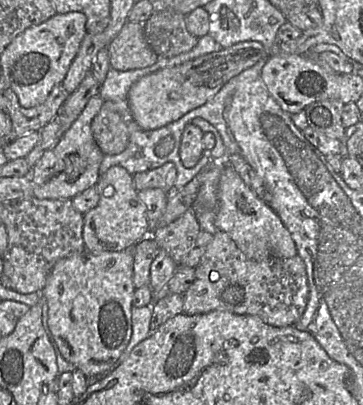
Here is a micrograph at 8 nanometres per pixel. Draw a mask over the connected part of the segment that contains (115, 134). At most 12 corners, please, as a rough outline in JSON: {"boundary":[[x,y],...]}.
{"boundary":[[112,102],[91,123],[103,155],[128,144],[128,129]]}

